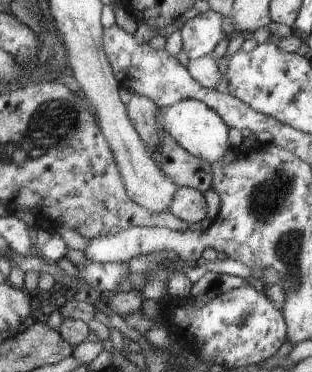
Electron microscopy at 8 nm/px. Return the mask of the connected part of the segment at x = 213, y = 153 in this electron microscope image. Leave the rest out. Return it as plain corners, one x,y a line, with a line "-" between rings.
195,99
180,100
177,104
165,107
159,116
159,124
181,148
209,164
223,160
225,152
232,148
229,140
231,129
214,110

